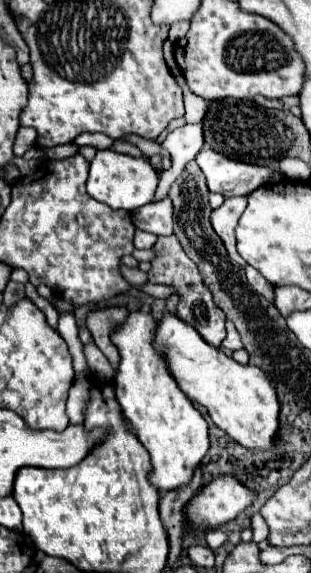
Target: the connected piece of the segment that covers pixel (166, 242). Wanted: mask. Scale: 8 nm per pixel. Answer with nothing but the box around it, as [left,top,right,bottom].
[147,235,225,347]

